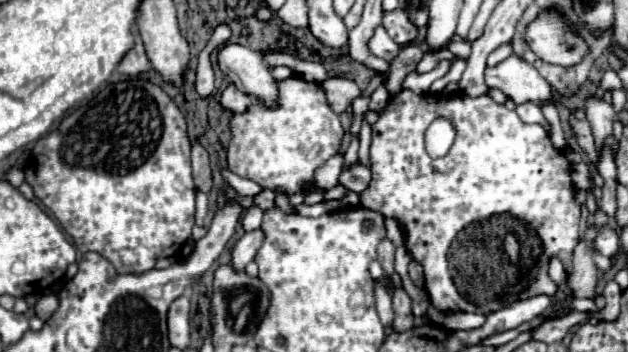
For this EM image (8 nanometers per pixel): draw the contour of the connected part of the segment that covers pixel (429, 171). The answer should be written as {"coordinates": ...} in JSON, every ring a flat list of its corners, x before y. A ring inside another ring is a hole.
{"coordinates":[[402,90,396,96,390,98,388,106,384,108,384,112,380,114,378,122,372,126,372,146,370,146,370,170,372,170,372,182,370,186,364,190,364,194,360,196,360,204,364,208,376,210,380,214,392,216,396,218,404,232,406,232,406,248,412,254,412,258,422,264,424,268,424,288,430,296,430,302,438,308,438,310,462,310,462,312,480,312,480,314,490,314,502,306,506,306,506,302,514,296,514,288,522,286,522,298,528,298,530,294,548,294,554,296,556,292,556,284,550,280,548,276,548,258,550,256,558,256,566,268,566,272,570,272,570,258,572,258,572,250,578,244,580,236,578,236,578,220,580,220,580,204,574,200,574,184,570,178,570,162,566,160,566,156,556,150,550,142,548,132,540,126,540,124,526,124,518,118,518,114,514,110,508,110,502,104,496,104,488,94,484,96,466,96,462,92,458,94,414,94,412,90],[436,118,448,118,456,130,456,140,452,144,452,148,448,150,448,154,444,158,430,158,426,148,424,148,424,132,426,128,436,120]]}

